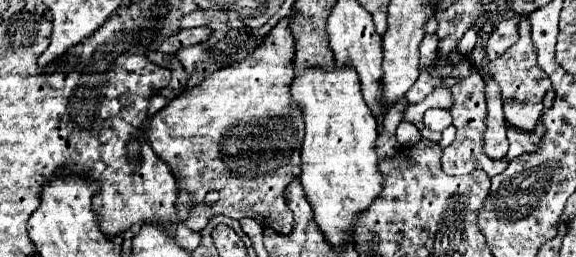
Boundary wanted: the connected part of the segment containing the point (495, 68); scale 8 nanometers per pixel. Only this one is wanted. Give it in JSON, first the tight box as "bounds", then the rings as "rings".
{"bounds":[487,19,551,131],"rings":[[[523,19],[519,23],[517,31],[519,31],[519,41],[515,45],[511,45],[511,49],[507,49],[501,57],[489,61],[487,63],[487,73],[501,87],[505,119],[509,121],[509,125],[515,125],[519,129],[531,131],[531,129],[535,129],[535,125],[537,125],[537,121],[539,121],[539,117],[543,113],[543,97],[551,89],[551,79],[549,79],[549,75],[537,63],[535,49],[531,45],[531,27],[529,27],[529,21]]]}

